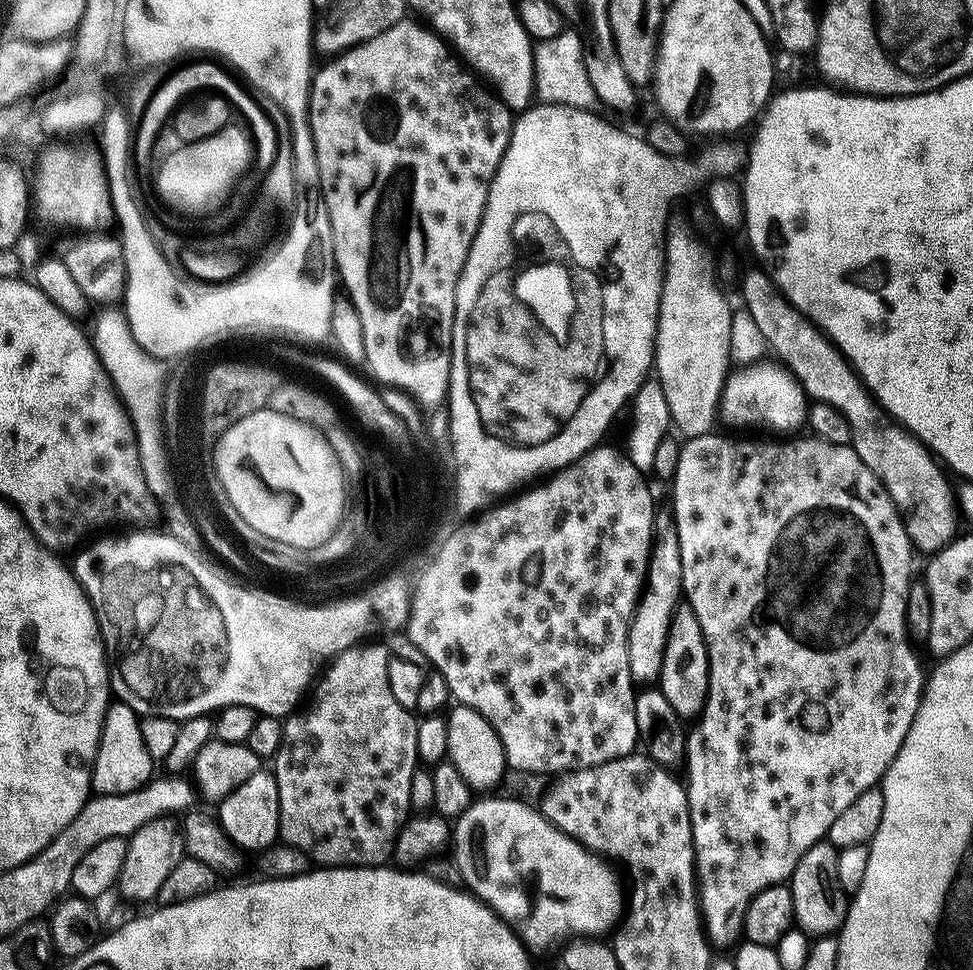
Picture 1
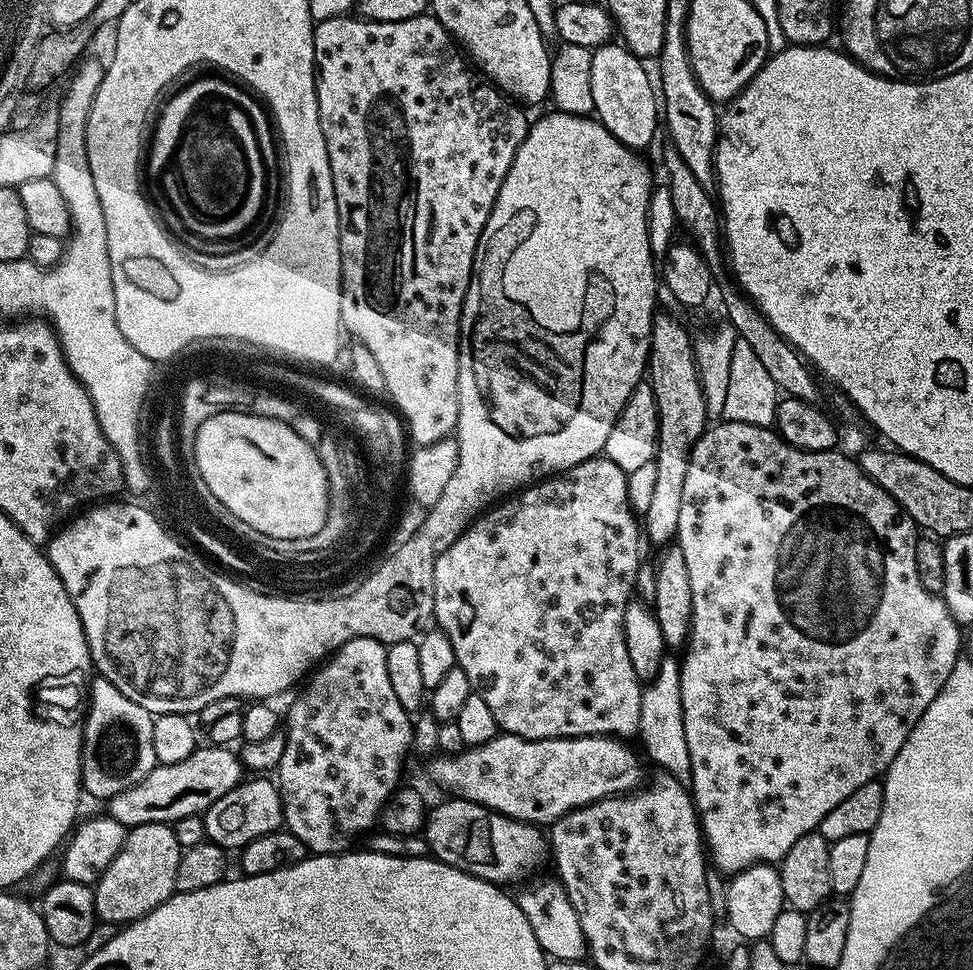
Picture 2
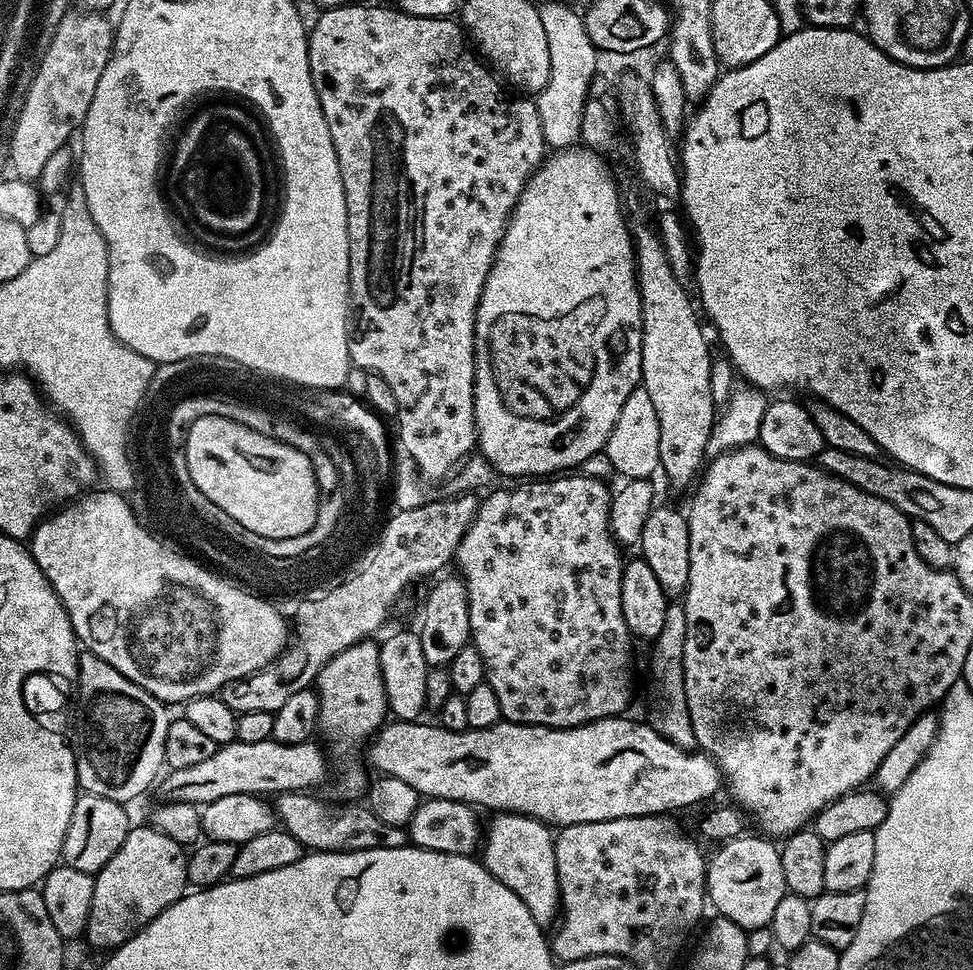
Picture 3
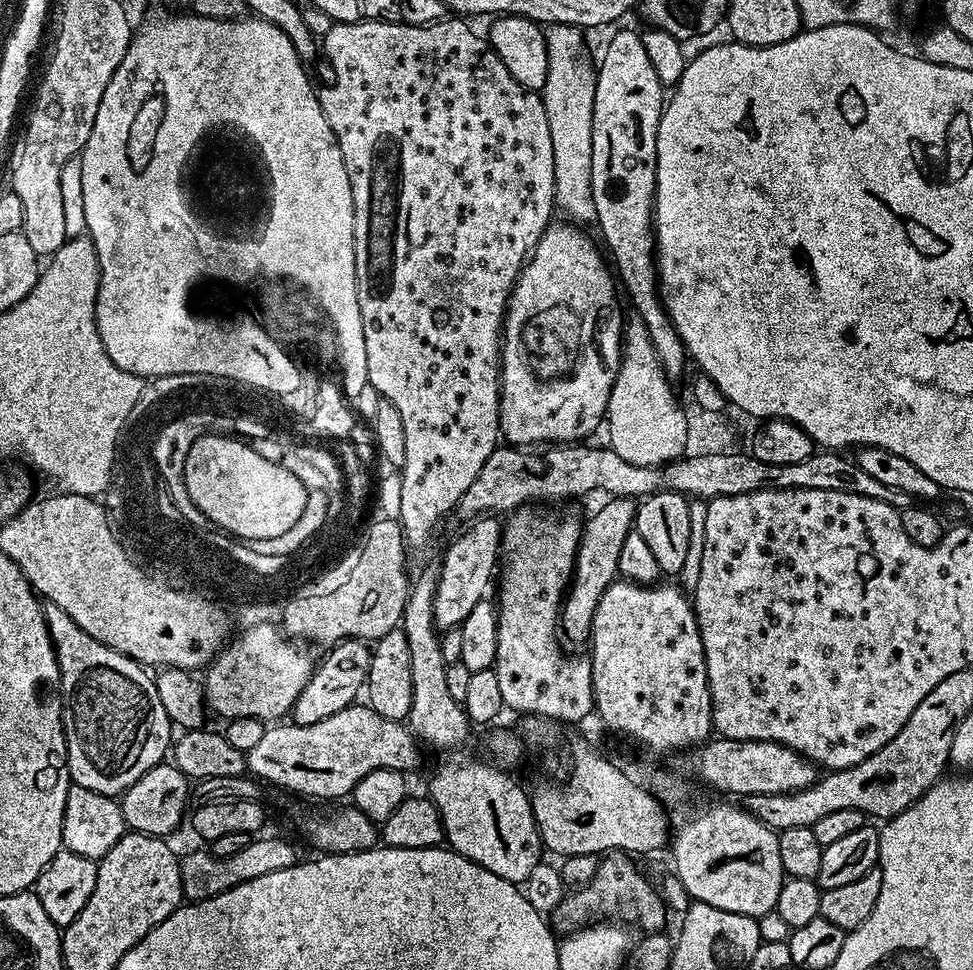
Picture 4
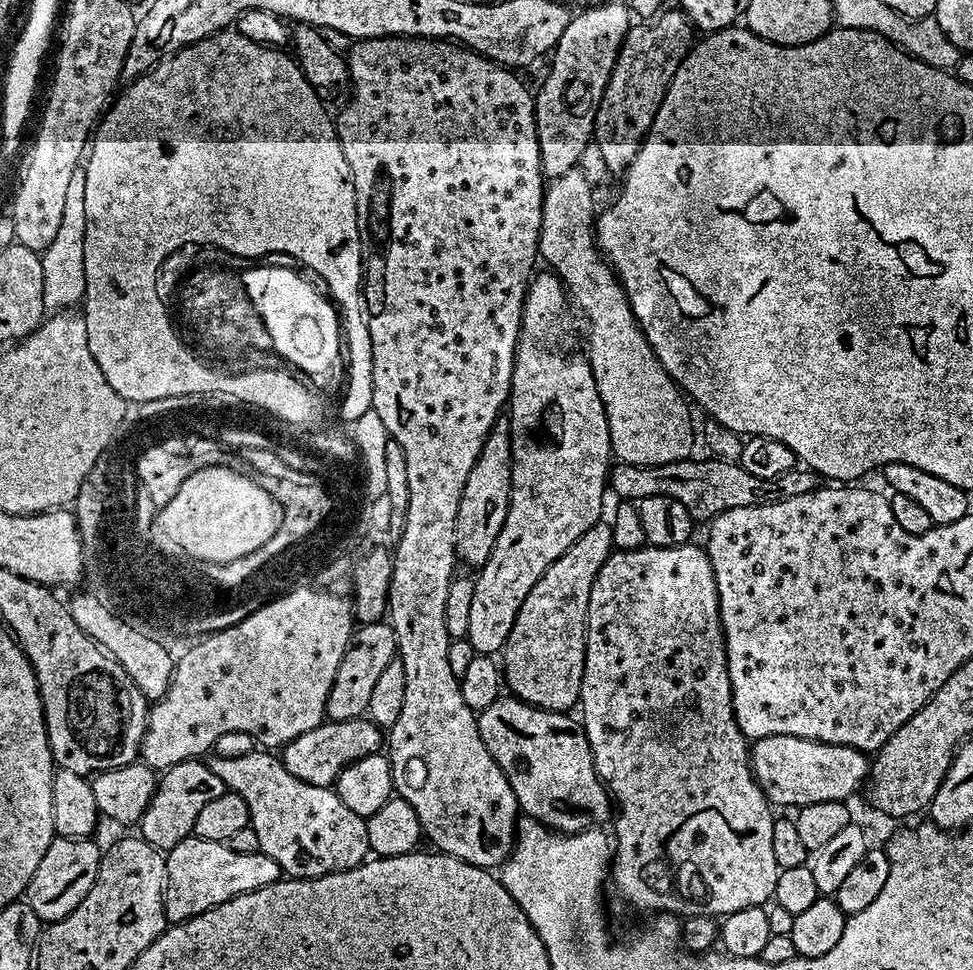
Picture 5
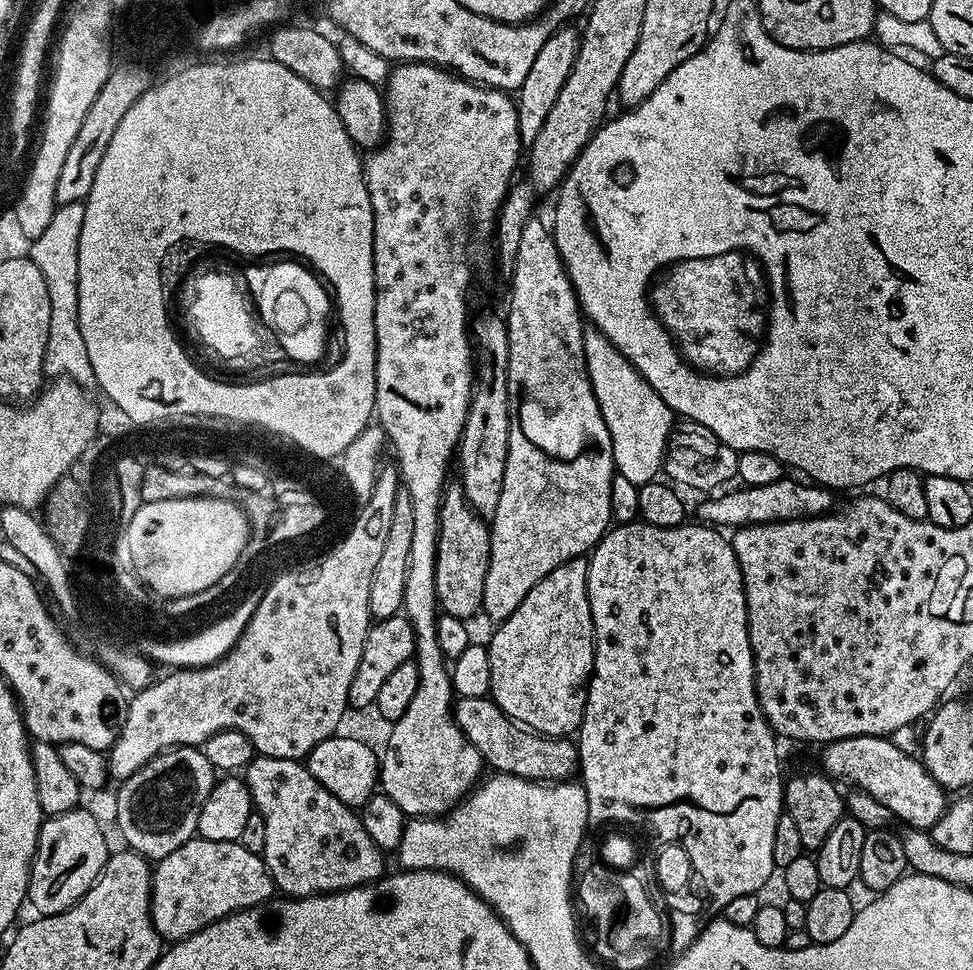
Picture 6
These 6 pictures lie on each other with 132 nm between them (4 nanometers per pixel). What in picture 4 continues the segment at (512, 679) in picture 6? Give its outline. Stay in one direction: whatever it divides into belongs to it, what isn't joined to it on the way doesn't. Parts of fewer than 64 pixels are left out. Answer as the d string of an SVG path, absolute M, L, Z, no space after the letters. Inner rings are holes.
M618 496L605 499L605 504L582 524L580 545L576 551L576 566L562 605L559 627L565 641L573 640L580 644L592 634L592 619L598 602L605 590L614 583L618 576L618 557L622 555L622 545L626 543L626 534L634 530L636 523L635 499Z

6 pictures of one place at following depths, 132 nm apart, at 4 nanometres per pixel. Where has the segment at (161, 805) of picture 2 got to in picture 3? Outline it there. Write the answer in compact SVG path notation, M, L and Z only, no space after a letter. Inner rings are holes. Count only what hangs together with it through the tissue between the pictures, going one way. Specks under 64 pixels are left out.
M274 739L262 742L242 742L233 740L231 744L217 747L210 758L198 762L198 766L174 768L159 781L158 789L165 801L186 802L203 806L226 794L279 794L282 792L302 792L312 787L324 776L324 756L319 743L279 744Z

